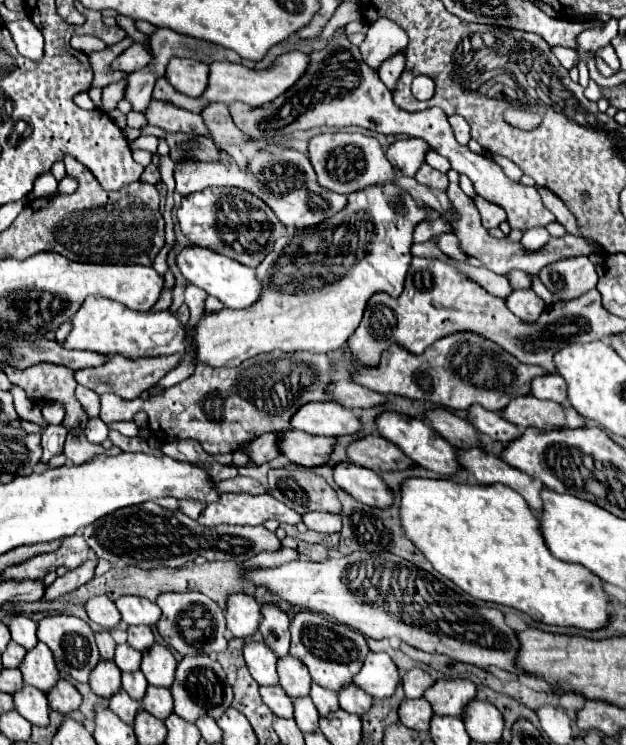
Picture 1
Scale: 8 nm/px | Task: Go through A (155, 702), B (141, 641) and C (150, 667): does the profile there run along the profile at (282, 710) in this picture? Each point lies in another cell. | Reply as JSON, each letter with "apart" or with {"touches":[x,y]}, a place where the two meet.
{"A":"apart","B":"apart","C":"apart"}

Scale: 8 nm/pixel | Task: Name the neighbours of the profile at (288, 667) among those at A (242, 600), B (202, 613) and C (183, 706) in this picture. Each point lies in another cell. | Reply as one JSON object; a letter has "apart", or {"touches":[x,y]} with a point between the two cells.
{"A":"apart","B":"apart","C":"apart"}

